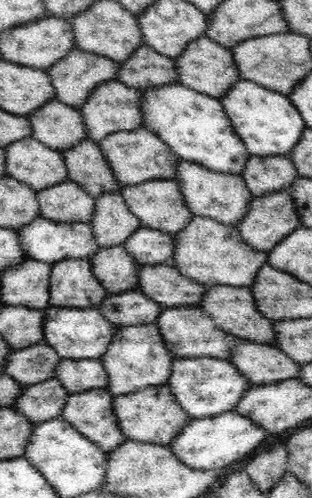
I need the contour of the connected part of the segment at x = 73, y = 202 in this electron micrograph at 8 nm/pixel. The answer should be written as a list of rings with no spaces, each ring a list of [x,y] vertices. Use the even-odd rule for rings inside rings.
[[[73,181],[60,182],[37,194],[40,214],[48,220],[89,224],[93,219],[94,198]]]

